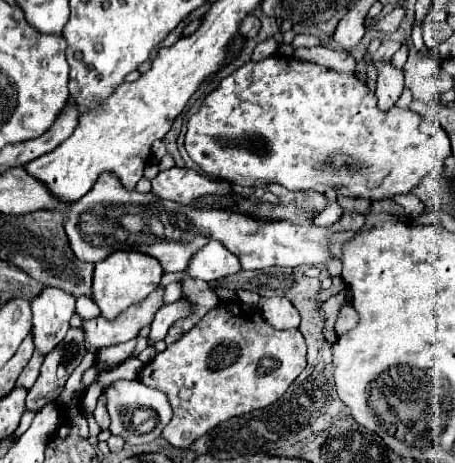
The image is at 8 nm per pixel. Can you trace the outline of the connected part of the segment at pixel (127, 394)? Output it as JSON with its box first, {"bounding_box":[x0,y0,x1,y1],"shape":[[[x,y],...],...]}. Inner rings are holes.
{"bounding_box":[107,381,171,445],"shape":[[[115,381],[107,389],[107,411],[109,411],[109,417],[111,417],[109,431],[113,435],[125,437],[125,441],[129,445],[141,445],[141,443],[155,441],[161,435],[163,427],[171,419],[171,405],[169,405],[167,397],[157,389],[143,385],[141,381]],[[125,409],[131,409],[131,411],[153,409],[157,413],[157,427],[151,433],[145,433],[145,435],[131,433],[125,427],[125,415],[123,415]]]}

